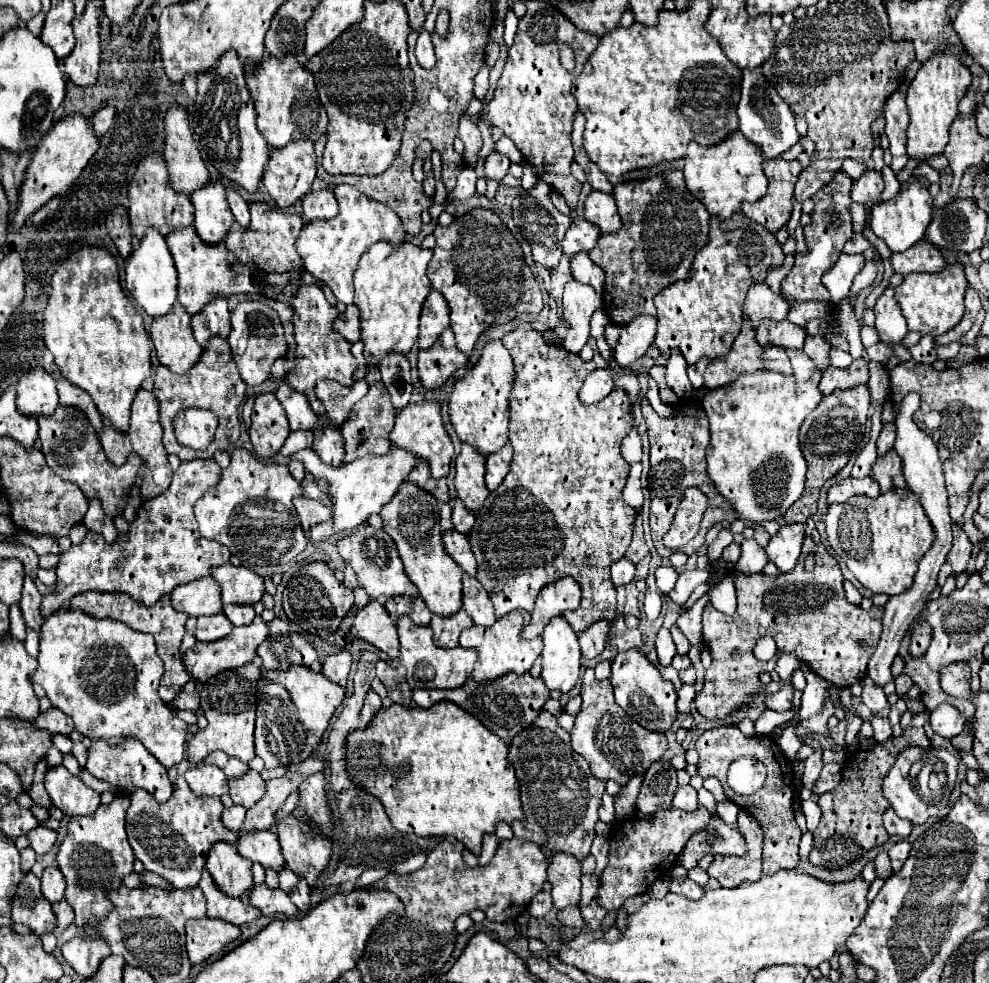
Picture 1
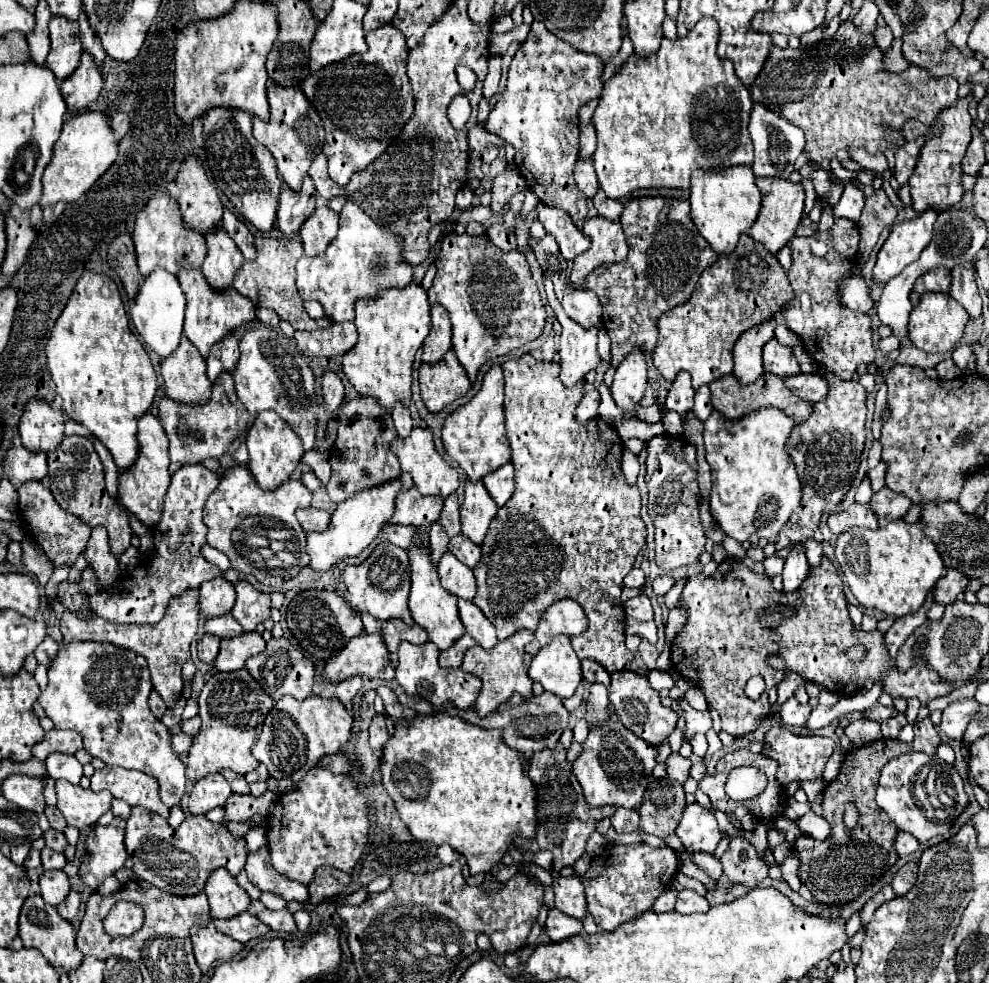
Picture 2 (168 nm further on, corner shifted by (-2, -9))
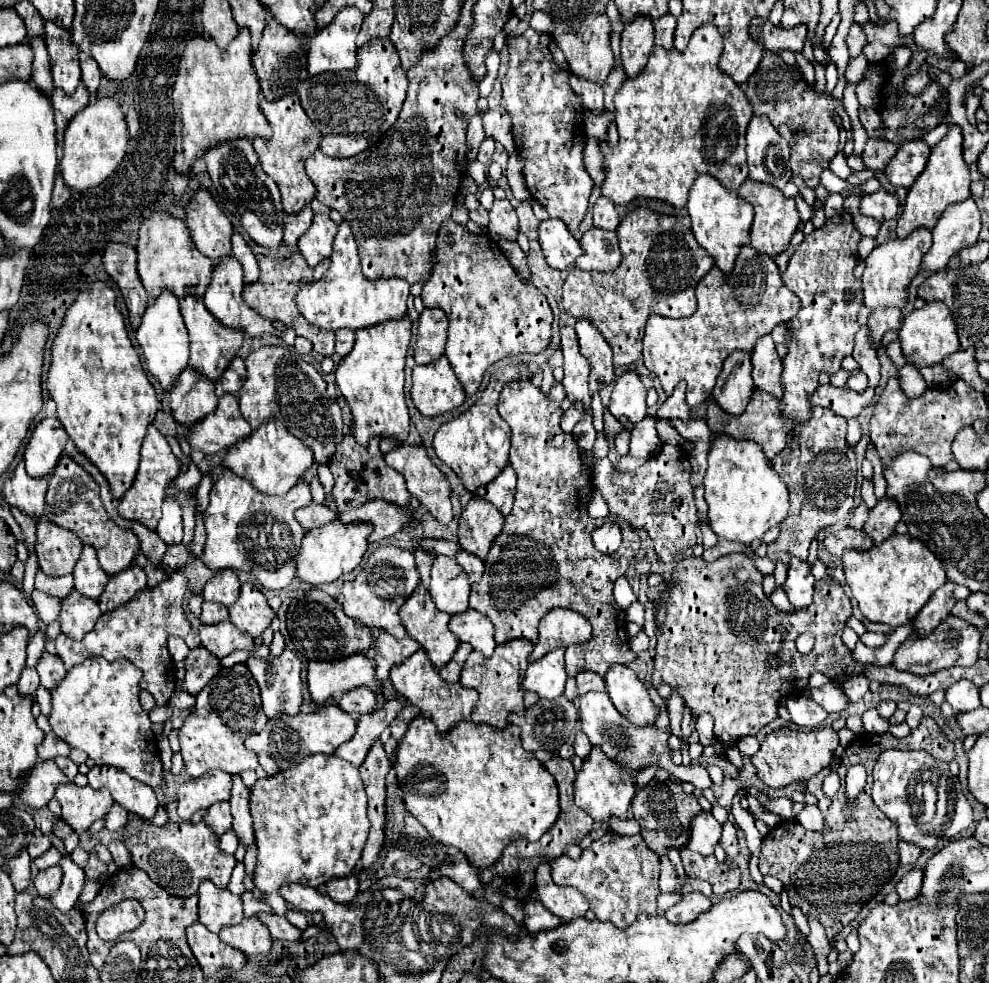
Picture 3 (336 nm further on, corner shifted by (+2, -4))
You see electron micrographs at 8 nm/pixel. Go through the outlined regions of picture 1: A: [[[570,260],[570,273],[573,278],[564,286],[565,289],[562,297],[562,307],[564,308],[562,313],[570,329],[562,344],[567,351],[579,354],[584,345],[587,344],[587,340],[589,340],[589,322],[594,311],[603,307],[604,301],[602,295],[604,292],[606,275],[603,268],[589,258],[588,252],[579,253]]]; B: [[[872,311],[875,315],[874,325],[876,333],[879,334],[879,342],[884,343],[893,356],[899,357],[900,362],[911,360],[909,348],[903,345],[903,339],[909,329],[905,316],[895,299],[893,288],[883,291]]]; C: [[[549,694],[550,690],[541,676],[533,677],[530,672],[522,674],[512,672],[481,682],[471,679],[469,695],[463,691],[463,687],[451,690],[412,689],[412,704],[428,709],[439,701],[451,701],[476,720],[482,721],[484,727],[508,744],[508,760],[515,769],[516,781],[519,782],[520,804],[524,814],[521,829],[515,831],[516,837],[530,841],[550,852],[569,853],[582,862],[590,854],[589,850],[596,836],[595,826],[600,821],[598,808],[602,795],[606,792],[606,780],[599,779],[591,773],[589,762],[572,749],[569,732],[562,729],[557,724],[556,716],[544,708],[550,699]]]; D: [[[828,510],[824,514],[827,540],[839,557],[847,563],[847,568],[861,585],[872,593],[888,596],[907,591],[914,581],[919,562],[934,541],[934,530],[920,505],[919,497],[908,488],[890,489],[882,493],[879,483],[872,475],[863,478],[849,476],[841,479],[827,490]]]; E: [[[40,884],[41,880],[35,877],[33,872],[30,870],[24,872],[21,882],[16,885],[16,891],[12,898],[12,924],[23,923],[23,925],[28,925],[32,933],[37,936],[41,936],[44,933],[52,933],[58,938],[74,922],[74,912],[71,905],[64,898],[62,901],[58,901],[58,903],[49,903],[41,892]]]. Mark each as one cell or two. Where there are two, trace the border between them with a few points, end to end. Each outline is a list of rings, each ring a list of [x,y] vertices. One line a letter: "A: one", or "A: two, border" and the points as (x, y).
A: two, border (573, 278), (590, 284), (601, 295)
B: one
C: two, border (543, 708), (536, 714), (534, 721), (522, 728), (511, 739), (509, 744)
D: two, border (881, 493), (875, 496), (853, 494), (842, 502), (828, 504)
E: two, border (52, 904), (51, 910), (55, 917), (55, 925), (52, 928), (52, 932)

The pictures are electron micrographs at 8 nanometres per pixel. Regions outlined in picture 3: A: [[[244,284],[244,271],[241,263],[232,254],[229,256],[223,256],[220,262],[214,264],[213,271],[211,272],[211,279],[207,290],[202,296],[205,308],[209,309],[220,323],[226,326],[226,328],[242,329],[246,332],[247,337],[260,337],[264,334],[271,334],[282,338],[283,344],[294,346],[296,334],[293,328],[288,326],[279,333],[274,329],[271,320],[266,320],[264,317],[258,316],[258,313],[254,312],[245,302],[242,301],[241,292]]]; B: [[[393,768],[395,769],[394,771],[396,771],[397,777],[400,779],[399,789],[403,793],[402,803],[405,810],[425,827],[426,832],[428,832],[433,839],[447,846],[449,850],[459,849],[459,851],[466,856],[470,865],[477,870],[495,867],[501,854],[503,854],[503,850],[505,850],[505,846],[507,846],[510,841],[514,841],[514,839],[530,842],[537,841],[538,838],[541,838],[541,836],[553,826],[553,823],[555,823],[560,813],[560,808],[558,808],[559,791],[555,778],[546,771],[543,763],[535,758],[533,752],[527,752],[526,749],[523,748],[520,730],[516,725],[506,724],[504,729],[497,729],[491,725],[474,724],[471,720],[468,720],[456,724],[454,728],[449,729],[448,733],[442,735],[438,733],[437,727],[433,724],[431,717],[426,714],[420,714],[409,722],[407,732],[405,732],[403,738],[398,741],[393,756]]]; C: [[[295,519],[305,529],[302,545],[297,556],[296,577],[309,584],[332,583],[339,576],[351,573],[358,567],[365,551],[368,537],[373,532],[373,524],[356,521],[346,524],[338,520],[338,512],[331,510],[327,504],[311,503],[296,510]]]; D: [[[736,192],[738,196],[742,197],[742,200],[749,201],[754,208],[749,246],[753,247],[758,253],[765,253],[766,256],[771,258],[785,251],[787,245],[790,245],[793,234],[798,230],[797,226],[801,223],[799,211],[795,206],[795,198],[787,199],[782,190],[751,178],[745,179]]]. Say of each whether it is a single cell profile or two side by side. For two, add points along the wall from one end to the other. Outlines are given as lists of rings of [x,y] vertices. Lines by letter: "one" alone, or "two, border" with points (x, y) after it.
A: one
B: one
C: two, border (337, 518), (321, 525), (306, 531)
D: one

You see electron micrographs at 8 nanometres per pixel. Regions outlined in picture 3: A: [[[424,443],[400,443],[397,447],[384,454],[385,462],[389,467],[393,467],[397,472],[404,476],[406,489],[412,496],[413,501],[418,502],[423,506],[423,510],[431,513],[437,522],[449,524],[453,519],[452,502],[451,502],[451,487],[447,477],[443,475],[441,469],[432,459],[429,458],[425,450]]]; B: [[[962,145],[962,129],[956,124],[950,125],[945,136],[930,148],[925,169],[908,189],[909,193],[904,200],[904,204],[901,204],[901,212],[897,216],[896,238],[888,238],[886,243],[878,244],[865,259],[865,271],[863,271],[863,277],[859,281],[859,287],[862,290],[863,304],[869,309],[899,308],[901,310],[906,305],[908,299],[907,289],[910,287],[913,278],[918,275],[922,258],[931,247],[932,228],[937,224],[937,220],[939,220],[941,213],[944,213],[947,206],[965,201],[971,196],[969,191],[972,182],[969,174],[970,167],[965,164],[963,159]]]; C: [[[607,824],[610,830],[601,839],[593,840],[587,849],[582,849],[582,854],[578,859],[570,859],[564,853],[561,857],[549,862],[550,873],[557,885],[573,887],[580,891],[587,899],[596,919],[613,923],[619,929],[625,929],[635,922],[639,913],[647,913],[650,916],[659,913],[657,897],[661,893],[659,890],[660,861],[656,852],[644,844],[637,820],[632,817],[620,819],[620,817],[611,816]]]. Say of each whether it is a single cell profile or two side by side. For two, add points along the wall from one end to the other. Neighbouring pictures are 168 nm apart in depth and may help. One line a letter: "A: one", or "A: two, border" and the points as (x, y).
A: one
B: two, border (930, 230), (922, 225), (915, 228), (907, 236), (896, 238)
C: two, border (610, 830), (624, 835), (639, 834)

